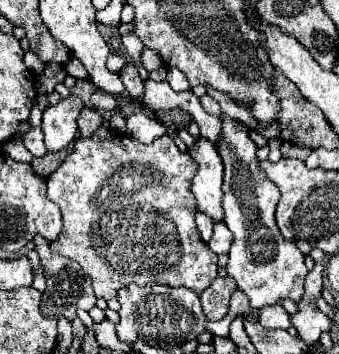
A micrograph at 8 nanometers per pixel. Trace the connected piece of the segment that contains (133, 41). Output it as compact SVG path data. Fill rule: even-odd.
M134 34L122 35L121 41L123 46L125 46L128 54L133 58L135 65L138 68L141 79L147 79L150 73L143 67L141 63L141 53L145 47L142 41Z

